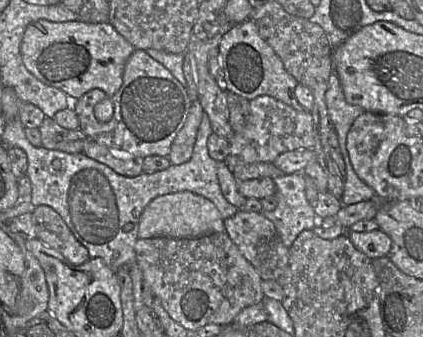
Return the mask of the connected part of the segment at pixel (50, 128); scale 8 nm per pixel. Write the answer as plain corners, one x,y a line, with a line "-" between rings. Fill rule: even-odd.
46,117
39,127
42,146
48,150
58,150
69,154
82,153
84,144
90,140
79,129
68,130

